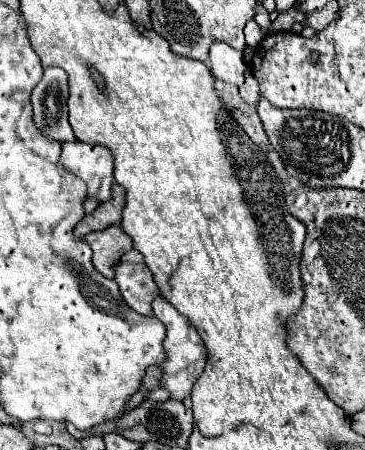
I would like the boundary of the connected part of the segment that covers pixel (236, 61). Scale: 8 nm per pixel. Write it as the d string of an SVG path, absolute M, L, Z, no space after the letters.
M216 41L210 47L210 71L216 79L222 79L232 85L242 85L244 69L246 69L246 63L240 51L232 49L224 41Z

